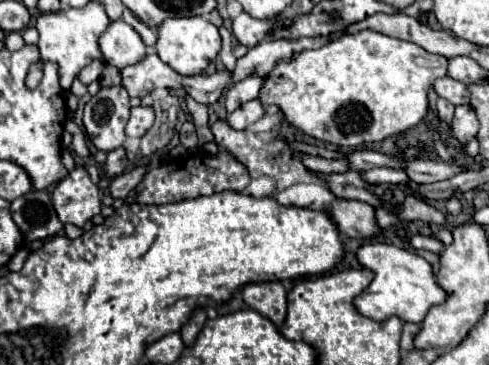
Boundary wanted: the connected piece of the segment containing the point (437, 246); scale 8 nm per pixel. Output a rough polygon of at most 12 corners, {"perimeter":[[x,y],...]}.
{"perimeter":[[433,234],[411,236],[413,248],[425,248],[441,254],[445,248]]}

